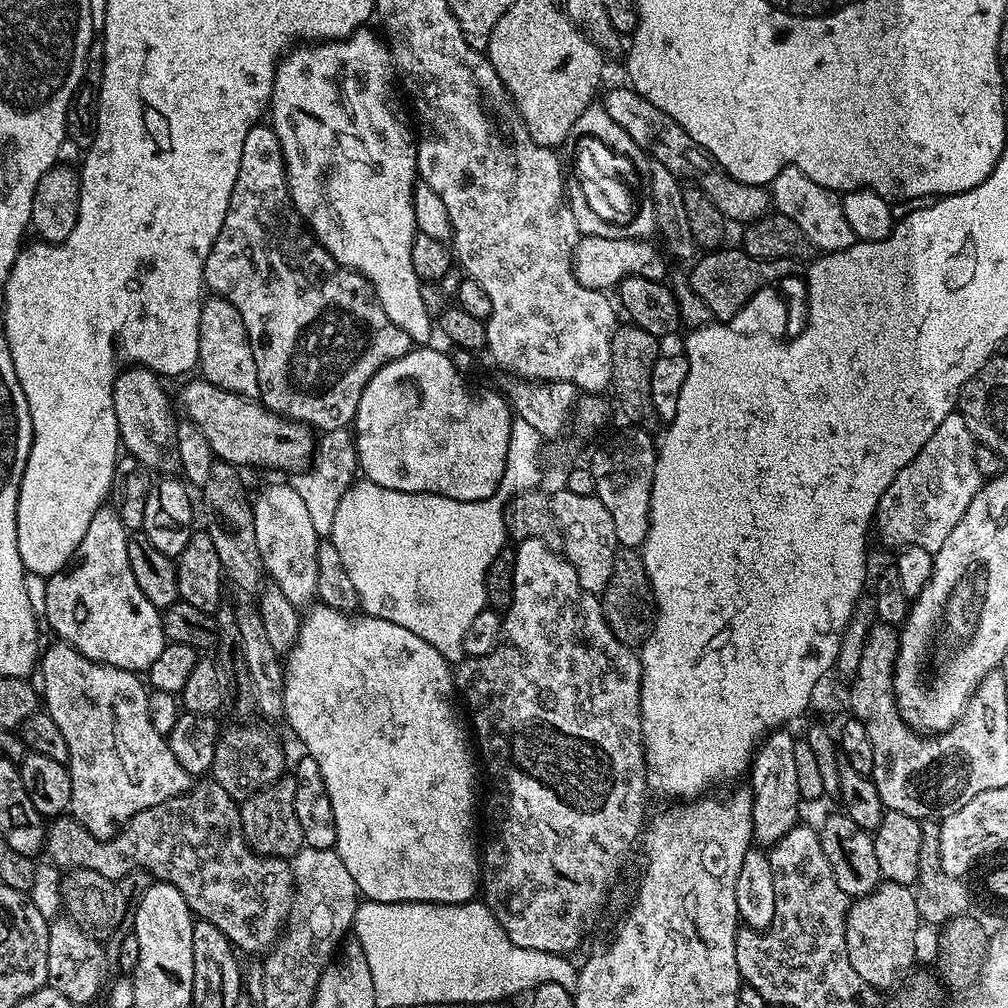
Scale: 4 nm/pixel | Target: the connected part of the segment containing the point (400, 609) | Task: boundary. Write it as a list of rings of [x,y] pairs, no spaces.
[[[360,478],[348,487],[346,494],[342,494],[342,502],[338,502],[338,514],[334,514],[334,526],[330,541],[337,548],[338,555],[342,558],[342,564],[346,568],[347,574],[350,574],[351,581],[354,582],[359,607],[367,615],[377,616],[386,622],[394,622],[394,626],[403,626],[406,630],[411,630],[413,634],[418,634],[418,638],[422,638],[422,642],[430,642],[430,646],[434,646],[434,650],[438,650],[438,654],[442,654],[445,660],[460,662],[465,659],[466,630],[470,627],[470,622],[474,622],[474,617],[489,603],[488,567],[495,562],[496,555],[503,550],[504,542],[506,543],[503,524],[504,505],[505,501],[499,495],[494,495],[489,500],[466,502],[465,500],[439,496],[433,492],[386,490],[386,486],[378,486],[367,478]]]

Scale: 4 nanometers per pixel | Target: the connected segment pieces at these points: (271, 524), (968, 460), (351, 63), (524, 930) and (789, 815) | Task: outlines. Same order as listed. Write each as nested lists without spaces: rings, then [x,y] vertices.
[[[288,482],[270,485],[257,500],[255,497],[252,517],[254,538],[258,538],[258,554],[262,554],[267,579],[276,584],[298,610],[311,605],[317,599],[319,546],[322,540],[316,535],[310,514],[298,492]]]
[[[959,411],[950,413],[946,422],[942,422],[942,426],[934,430],[930,442],[926,442],[926,446],[918,450],[918,454],[909,464],[898,470],[894,482],[886,486],[886,494],[882,494],[878,502],[874,517],[874,532],[875,535],[876,532],[880,535],[880,540],[886,547],[896,548],[895,550],[922,547],[923,550],[933,554],[940,549],[942,542],[950,538],[950,530],[954,530],[954,526],[962,522],[966,506],[974,502],[974,494],[978,494],[980,489],[982,477],[978,474],[976,465],[977,447],[978,441],[973,436],[970,426],[966,426],[966,418],[960,415]]]
[[[359,28],[346,40],[308,42],[296,46],[276,66],[270,105],[270,127],[282,142],[288,189],[294,206],[317,240],[334,259],[362,274],[370,282],[386,318],[412,339],[413,345],[433,343],[434,318],[422,303],[421,280],[414,274],[410,258],[418,231],[415,222],[413,189],[418,183],[414,128],[399,116],[396,97],[398,73],[392,67],[392,54],[379,35]]]
[[[536,538],[517,543],[514,549],[516,561],[512,564],[512,601],[508,604],[508,613],[505,611],[502,616],[503,639],[490,654],[465,659],[454,672],[455,687],[459,695],[460,692],[464,695],[464,700],[472,711],[470,724],[474,729],[479,755],[483,763],[484,760],[488,763],[488,772],[496,783],[497,794],[500,795],[500,821],[493,826],[488,852],[486,848],[482,856],[482,896],[498,918],[502,930],[506,930],[510,942],[526,950],[572,954],[583,942],[596,915],[603,910],[604,903],[608,900],[608,891],[615,886],[616,879],[620,876],[620,867],[623,866],[632,843],[641,839],[642,829],[646,824],[644,811],[648,808],[650,769],[644,755],[644,731],[640,713],[642,669],[640,657],[635,651],[621,650],[620,639],[612,633],[604,617],[600,596],[595,592],[582,590],[582,582],[578,582],[574,566],[570,566],[570,562],[561,553],[550,550],[543,542],[537,544]]]
[[[776,729],[762,740],[750,765],[748,779],[752,792],[753,839],[769,848],[799,823],[798,806],[802,801],[798,792],[798,777],[795,771],[794,746],[797,739],[787,729]]]

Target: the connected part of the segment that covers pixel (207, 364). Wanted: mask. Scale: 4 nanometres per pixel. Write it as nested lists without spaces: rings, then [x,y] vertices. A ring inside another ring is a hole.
[[[209,295],[200,304],[198,358],[198,372],[203,379],[209,380],[214,386],[230,394],[249,398],[259,397],[258,366],[254,366],[254,350],[250,350],[250,338],[246,334],[242,314],[238,314],[234,305],[222,296]]]

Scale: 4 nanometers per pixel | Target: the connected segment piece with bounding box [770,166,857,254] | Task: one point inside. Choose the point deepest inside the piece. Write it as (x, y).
(817, 210)

